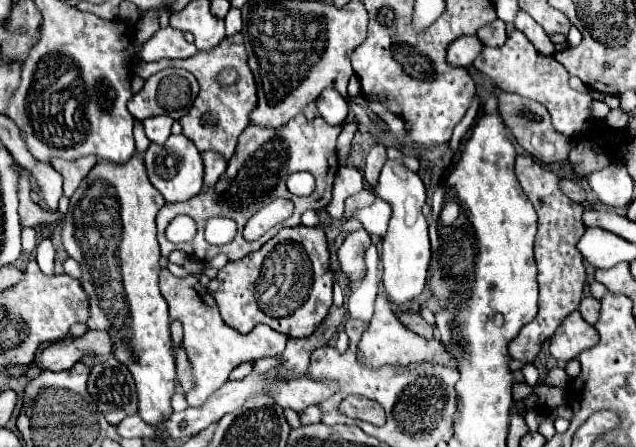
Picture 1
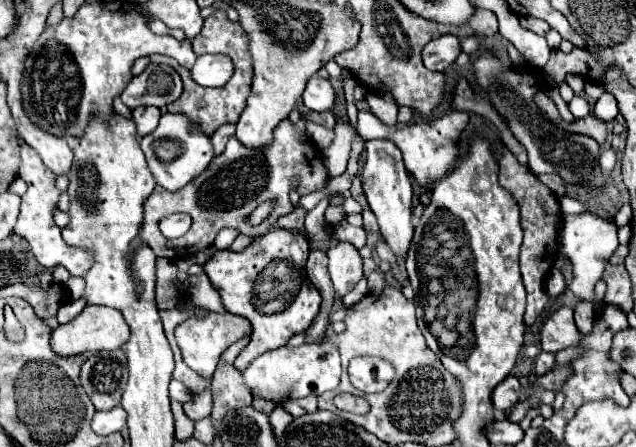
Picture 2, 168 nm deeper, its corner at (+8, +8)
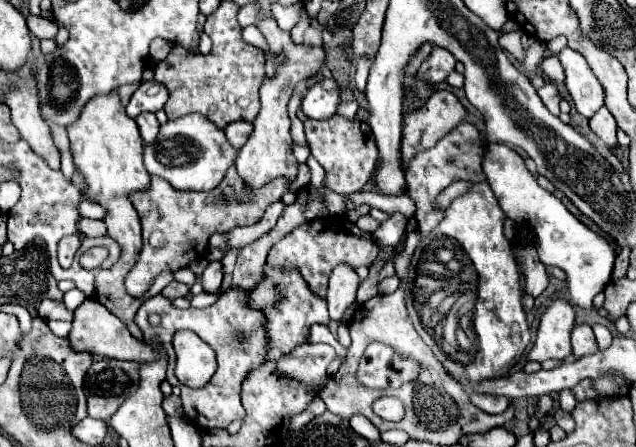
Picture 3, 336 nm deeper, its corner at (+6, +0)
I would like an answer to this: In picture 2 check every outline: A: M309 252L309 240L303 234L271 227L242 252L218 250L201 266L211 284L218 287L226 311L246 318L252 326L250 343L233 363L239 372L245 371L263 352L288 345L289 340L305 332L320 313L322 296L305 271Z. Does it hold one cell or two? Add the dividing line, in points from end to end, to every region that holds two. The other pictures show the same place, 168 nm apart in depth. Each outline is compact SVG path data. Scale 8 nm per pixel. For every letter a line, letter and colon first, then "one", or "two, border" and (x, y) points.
A: one

